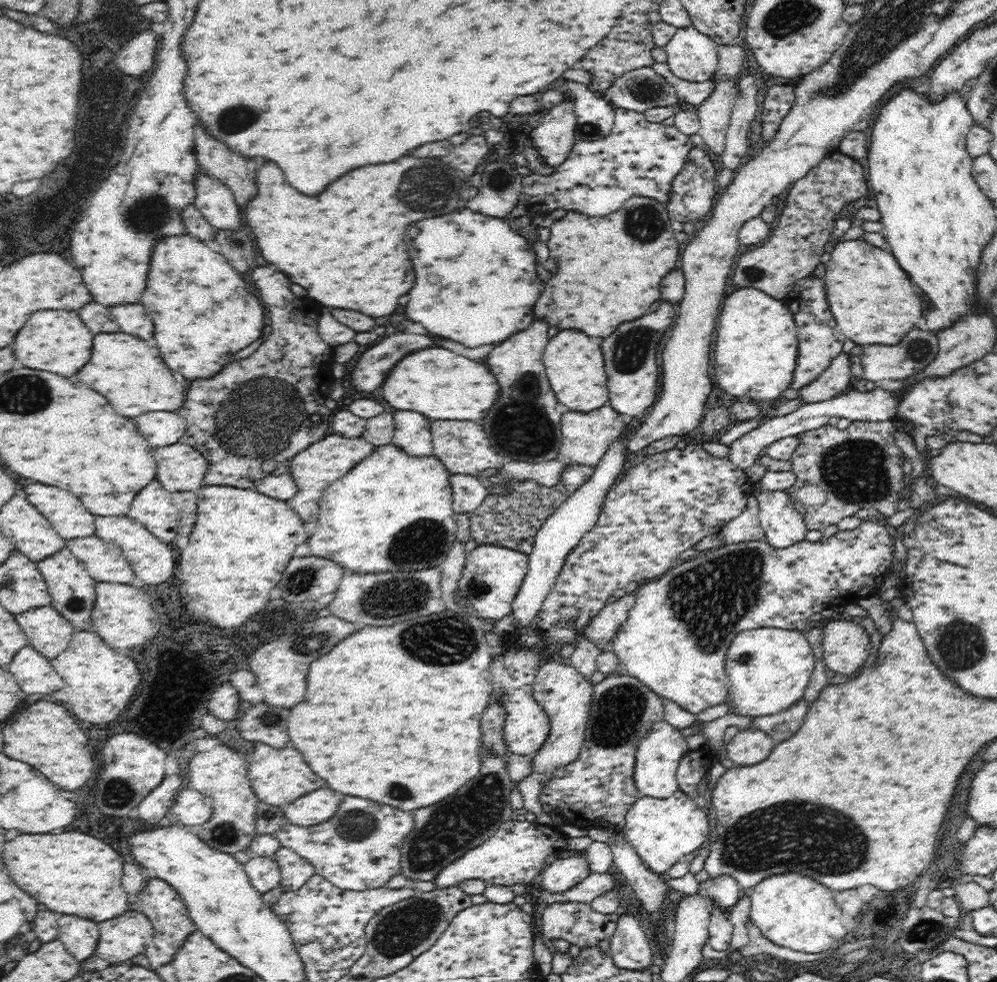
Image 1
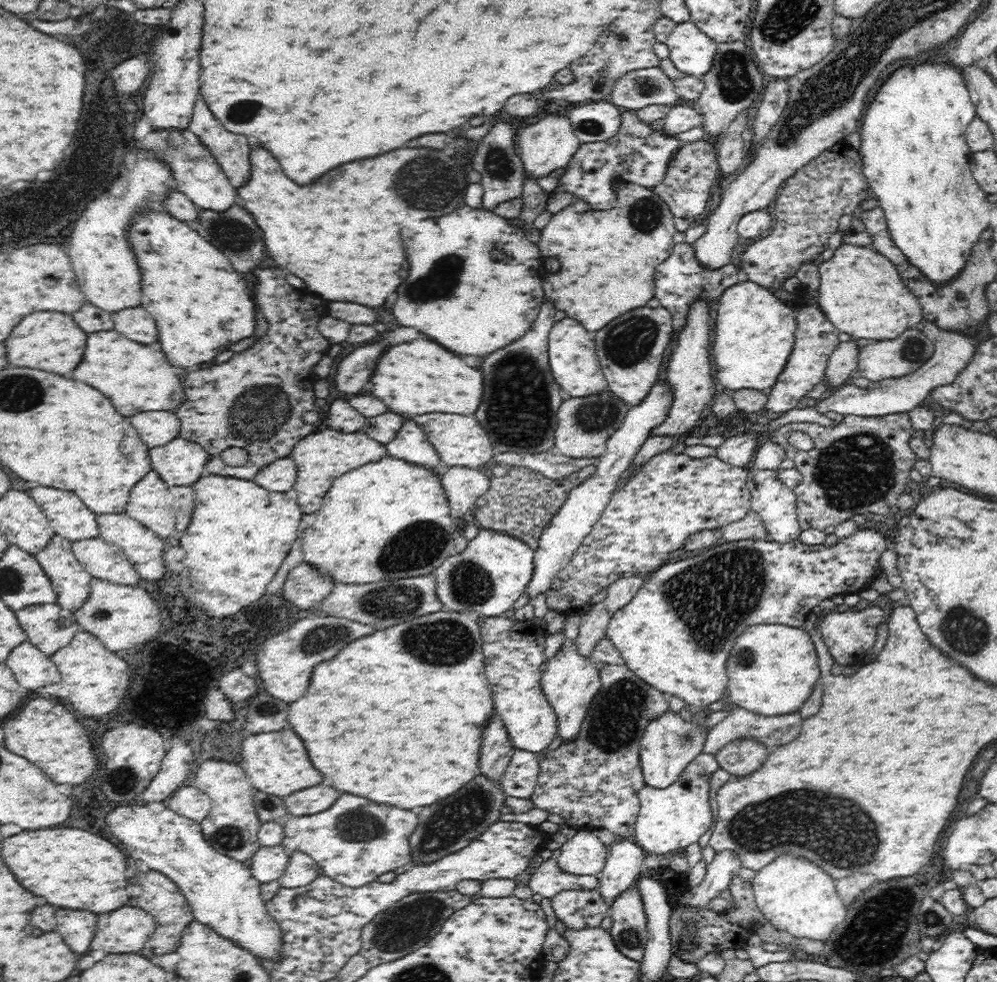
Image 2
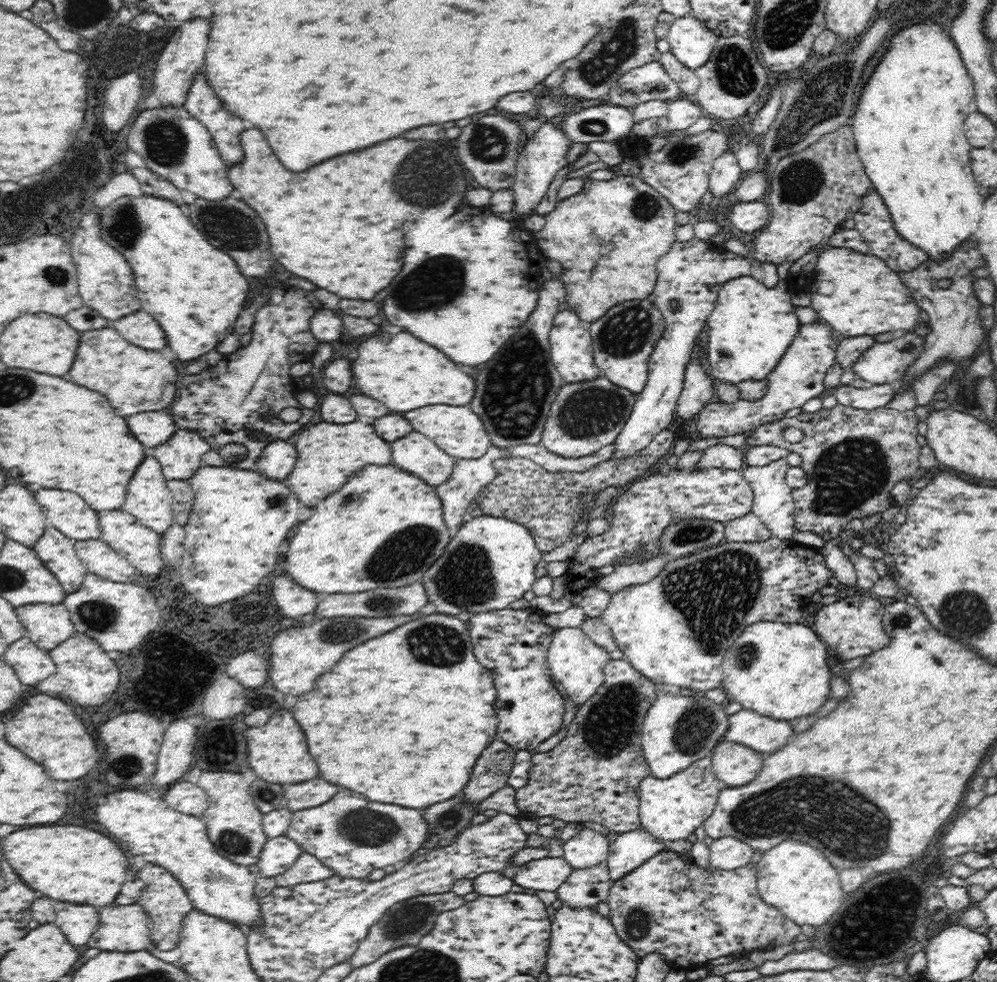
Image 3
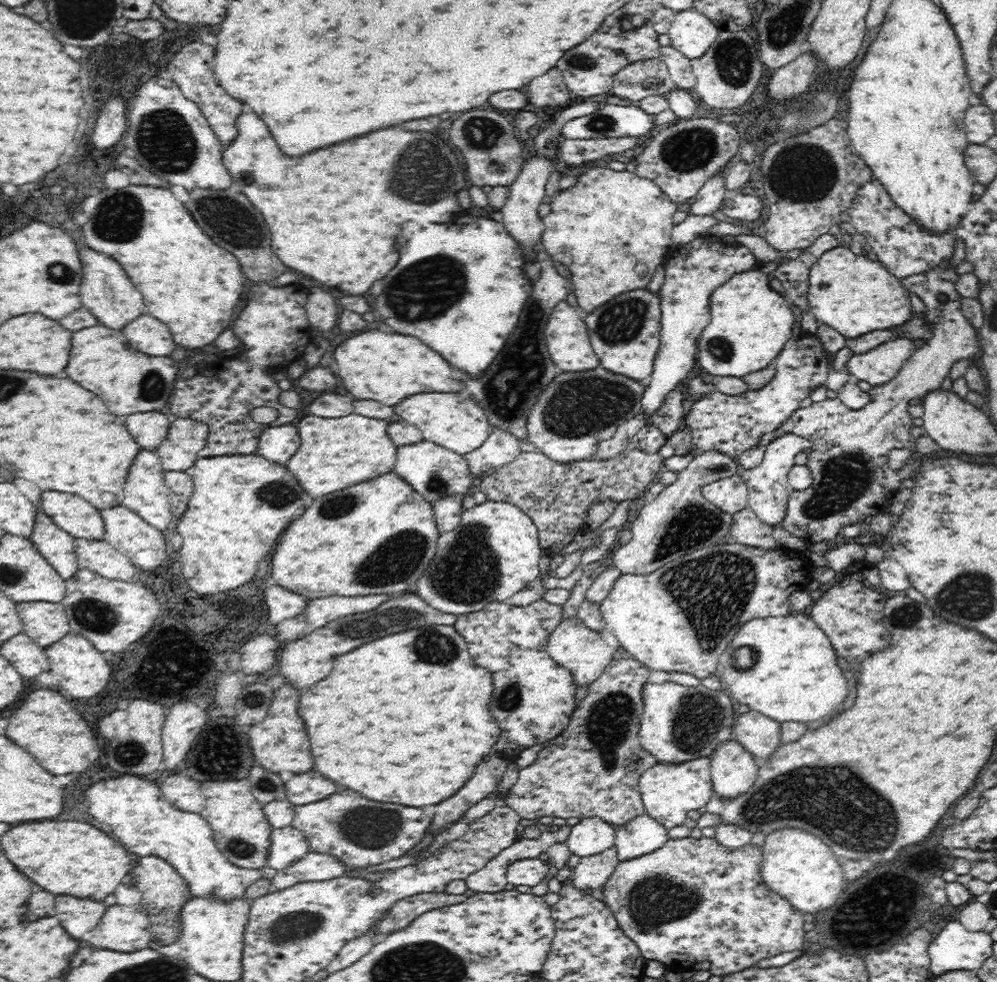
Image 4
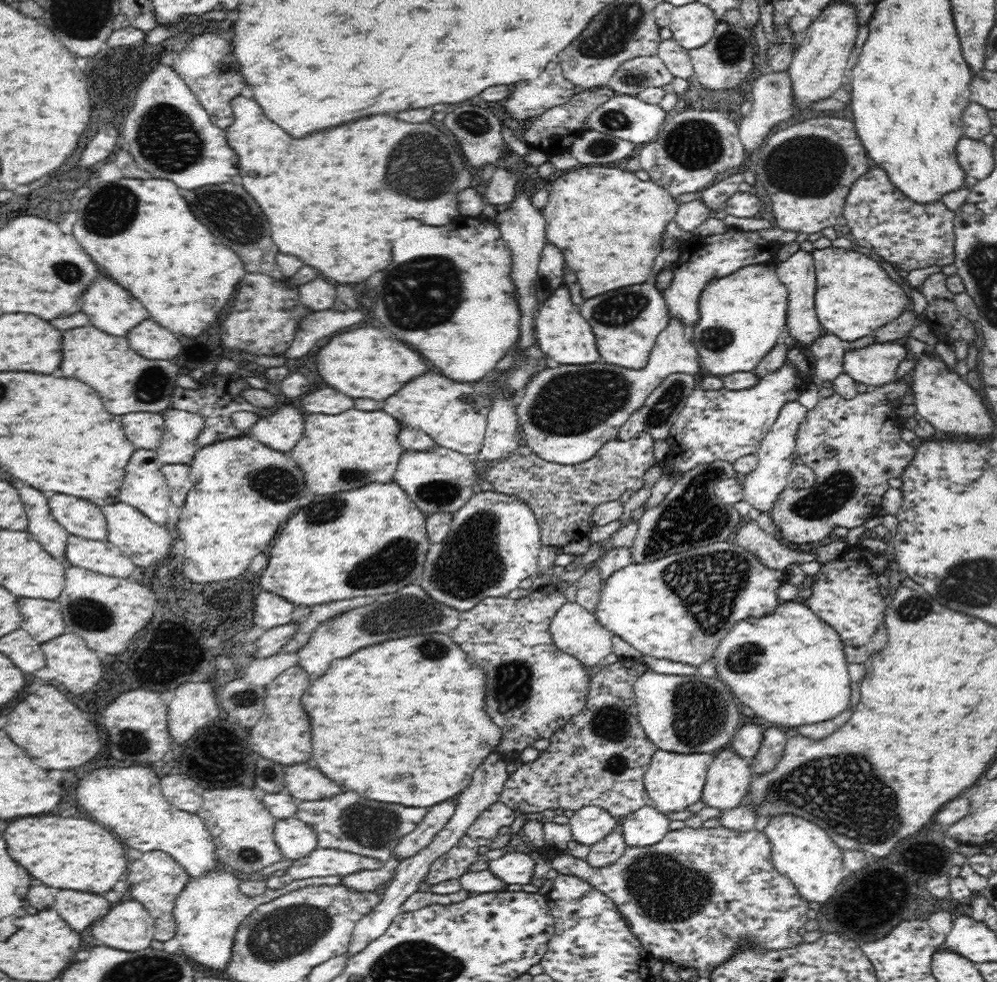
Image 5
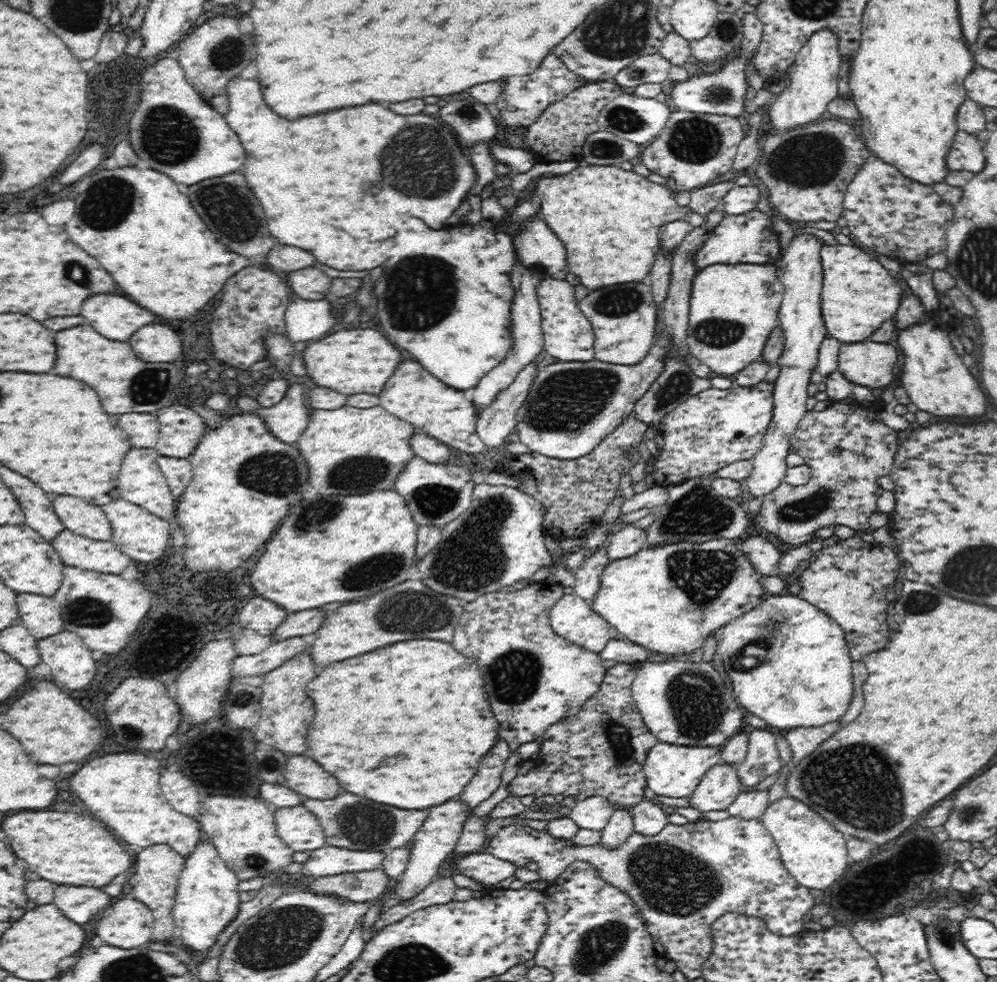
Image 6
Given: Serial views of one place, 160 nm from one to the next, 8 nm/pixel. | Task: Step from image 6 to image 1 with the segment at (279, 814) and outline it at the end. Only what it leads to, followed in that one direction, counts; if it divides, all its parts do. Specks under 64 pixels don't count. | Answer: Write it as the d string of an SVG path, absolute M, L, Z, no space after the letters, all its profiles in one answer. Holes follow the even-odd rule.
M252 857L243 865L250 883L260 895L281 885L281 870L274 858Z

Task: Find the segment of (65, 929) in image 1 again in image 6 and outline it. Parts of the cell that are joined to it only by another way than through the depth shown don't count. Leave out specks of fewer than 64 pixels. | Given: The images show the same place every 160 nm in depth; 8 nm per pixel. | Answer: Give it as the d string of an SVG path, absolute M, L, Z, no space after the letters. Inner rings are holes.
M58 886L54 892L54 904L62 910L66 918L70 918L76 924L90 922L98 912L102 912L114 902L98 888L88 886Z

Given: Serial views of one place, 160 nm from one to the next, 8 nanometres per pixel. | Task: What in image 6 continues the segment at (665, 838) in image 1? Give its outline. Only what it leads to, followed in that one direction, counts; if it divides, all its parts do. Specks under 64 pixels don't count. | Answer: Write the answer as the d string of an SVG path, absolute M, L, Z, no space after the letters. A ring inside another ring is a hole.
M659 742L650 750L645 760L644 772L647 787L657 796L690 798L694 794L694 789L702 782L706 772L720 762L722 758L719 747L678 746Z

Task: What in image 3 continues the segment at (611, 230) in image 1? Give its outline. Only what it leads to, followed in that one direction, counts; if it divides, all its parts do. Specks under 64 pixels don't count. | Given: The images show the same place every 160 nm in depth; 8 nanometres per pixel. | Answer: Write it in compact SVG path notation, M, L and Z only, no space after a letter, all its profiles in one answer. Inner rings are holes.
M620 174L613 180L586 181L580 193L562 200L545 216L544 227L534 233L538 248L562 264L566 304L580 320L594 322L626 300L644 300L652 294L656 262L677 241L676 211L639 175Z

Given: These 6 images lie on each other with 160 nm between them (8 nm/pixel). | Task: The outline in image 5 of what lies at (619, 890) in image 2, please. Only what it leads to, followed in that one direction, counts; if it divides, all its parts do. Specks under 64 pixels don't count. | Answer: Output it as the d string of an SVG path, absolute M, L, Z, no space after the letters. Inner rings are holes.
M648 804L622 818L622 835L627 847L645 847L660 842L669 830L669 819Z

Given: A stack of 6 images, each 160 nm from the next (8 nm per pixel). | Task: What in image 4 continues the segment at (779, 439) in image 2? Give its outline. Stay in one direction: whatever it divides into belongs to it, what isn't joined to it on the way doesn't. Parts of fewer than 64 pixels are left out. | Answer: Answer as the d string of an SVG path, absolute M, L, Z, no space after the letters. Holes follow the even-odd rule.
M952 257L944 258L938 266L908 276L902 280L902 284L918 296L926 305L925 319L930 324L931 338L926 340L924 346L918 346L914 354L904 363L904 366L897 372L897 375L886 384L871 387L869 391L872 398L870 404L853 410L844 405L839 399L824 400L813 403L808 408L796 410L781 428L764 434L761 437L760 445L764 448L772 442L788 436L788 434L802 437L810 443L808 451L807 468L811 471L813 482L805 489L791 492L787 500L787 513L783 520L783 528L794 534L794 536L807 542L810 547L818 547L823 541L834 540L844 526L860 523L866 518L888 512L888 502L891 496L905 483L908 483L911 470L915 468L911 464L908 470L893 472L888 467L888 452L894 448L908 448L912 453L916 452L916 441L911 434L913 428L912 416L909 413L910 401L913 399L924 399L932 391L940 389L944 378L948 377L950 368L960 360L970 362L980 350L978 344L978 328L972 326L968 319L962 314L962 295L956 291L956 281L960 274L956 271L958 264L952 265Z

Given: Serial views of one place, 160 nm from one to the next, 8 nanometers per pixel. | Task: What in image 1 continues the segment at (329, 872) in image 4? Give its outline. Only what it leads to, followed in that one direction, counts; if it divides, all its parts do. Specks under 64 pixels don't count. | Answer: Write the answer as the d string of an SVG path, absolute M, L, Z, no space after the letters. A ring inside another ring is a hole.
M280 847L272 856L281 870L281 887L283 891L296 891L315 875L312 863L302 858L295 850Z

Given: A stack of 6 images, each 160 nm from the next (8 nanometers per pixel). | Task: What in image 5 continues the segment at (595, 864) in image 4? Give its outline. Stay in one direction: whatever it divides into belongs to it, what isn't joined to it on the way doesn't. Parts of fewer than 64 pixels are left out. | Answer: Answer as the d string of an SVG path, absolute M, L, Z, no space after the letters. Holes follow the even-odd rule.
M620 820L612 833L597 842L588 852L586 861L594 868L611 865L617 861L627 849L622 835L622 825Z

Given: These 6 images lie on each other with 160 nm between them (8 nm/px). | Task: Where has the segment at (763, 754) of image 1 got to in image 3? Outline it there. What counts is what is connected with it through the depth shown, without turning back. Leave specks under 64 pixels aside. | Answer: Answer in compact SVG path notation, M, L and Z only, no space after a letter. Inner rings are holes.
M722 741L711 754L711 764L715 775L726 787L748 784L762 770L762 753L743 744Z

